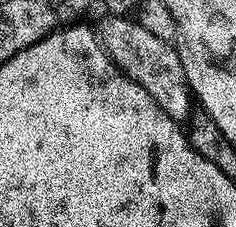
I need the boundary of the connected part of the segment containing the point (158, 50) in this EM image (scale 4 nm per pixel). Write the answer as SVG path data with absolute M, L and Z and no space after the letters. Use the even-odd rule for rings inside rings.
M137 23L134 24L134 29L125 25L114 33L104 34L103 44L118 69L124 71L132 81L142 85L147 95L155 99L155 103L164 113L178 123L184 122L184 117L188 115L189 108L195 105L195 101L187 83L187 75L183 71L181 57L170 42L151 35L151 31Z

